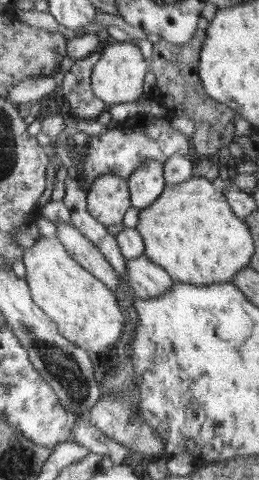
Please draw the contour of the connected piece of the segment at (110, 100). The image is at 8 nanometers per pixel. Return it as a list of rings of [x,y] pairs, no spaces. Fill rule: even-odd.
[[[113,42],[102,46],[101,60],[97,62],[92,76],[92,89],[97,98],[103,100],[108,106],[121,103],[133,104],[143,95],[145,74],[150,67],[150,61],[145,59],[139,46],[131,42]]]

